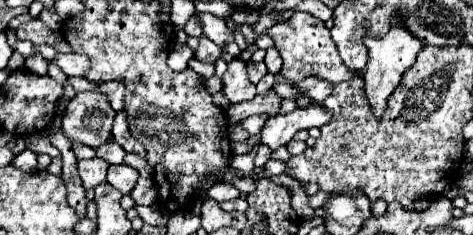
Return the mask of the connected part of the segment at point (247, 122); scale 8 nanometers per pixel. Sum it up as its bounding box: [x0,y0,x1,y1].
[238,115,266,135]

